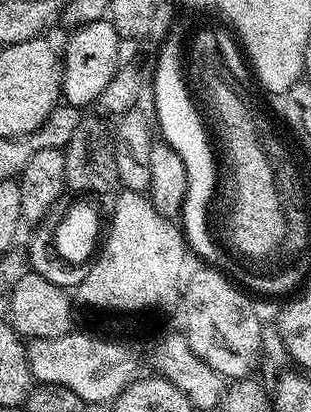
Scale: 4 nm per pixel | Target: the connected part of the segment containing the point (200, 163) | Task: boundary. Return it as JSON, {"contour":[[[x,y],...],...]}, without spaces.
{"contour":[[[179,27],[172,31],[172,35],[164,43],[158,65],[154,68],[154,84],[152,98],[154,109],[158,112],[156,123],[168,135],[172,147],[180,151],[184,159],[184,167],[188,171],[190,190],[186,196],[186,212],[184,214],[184,232],[189,252],[199,257],[203,266],[214,266],[216,262],[225,263],[225,257],[218,254],[209,241],[207,231],[207,207],[210,205],[212,191],[215,189],[217,170],[213,164],[220,159],[219,150],[212,140],[211,134],[204,128],[203,118],[192,100],[192,94],[184,80],[184,62],[187,60],[188,33]]]}

